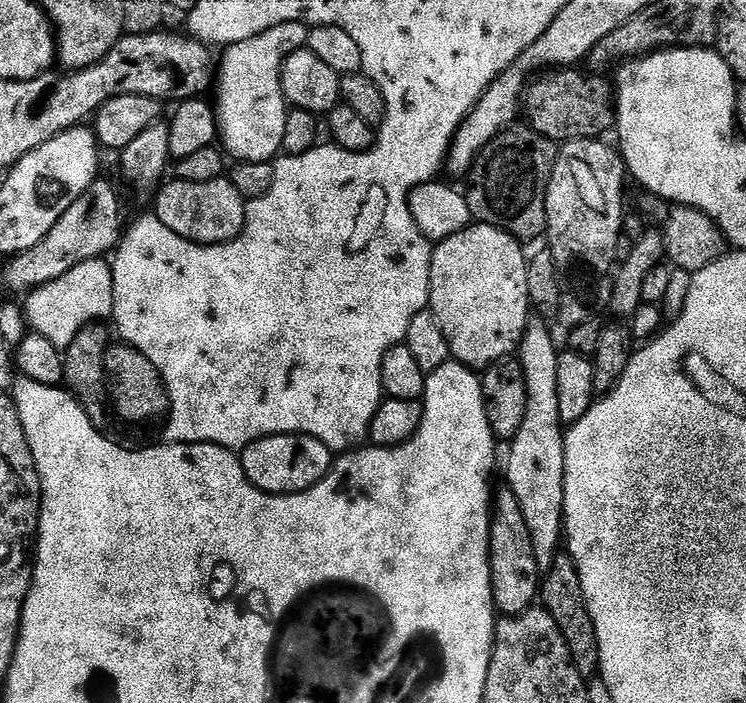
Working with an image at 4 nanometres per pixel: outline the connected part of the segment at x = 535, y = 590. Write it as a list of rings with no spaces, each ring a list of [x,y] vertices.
[[[501,486],[497,492],[495,489],[490,504],[488,565],[492,575],[492,603],[500,616],[517,616],[537,603],[542,569],[534,558],[534,546],[530,546],[530,530],[526,530],[522,506],[518,506],[518,498],[514,498],[507,486]]]

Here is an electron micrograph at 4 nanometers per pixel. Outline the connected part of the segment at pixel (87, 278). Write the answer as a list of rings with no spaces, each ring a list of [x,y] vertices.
[[[104,258],[82,262],[74,266],[74,270],[62,274],[62,278],[54,278],[54,282],[32,289],[26,300],[26,319],[31,331],[50,338],[54,346],[66,349],[83,328],[111,317],[114,310],[112,265]]]

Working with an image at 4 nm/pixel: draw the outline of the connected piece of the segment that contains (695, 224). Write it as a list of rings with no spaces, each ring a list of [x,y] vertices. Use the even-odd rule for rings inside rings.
[[[651,194],[641,195],[640,216],[653,220],[655,227],[664,237],[664,254],[667,263],[673,269],[681,268],[685,274],[691,274],[710,266],[715,260],[719,260],[726,252],[726,241],[722,230],[704,212],[696,208],[688,208],[684,204],[671,204],[661,200],[659,196]]]

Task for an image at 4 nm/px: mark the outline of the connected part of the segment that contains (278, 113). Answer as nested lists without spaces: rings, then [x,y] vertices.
[[[302,21],[298,22],[282,22],[278,26],[274,26],[270,30],[263,31],[262,34],[258,34],[254,38],[247,39],[244,42],[236,43],[229,45],[223,52],[225,52],[223,58],[220,58],[220,63],[218,66],[218,75],[216,79],[216,91],[218,90],[218,102],[215,101],[214,107],[216,110],[216,121],[217,121],[217,131],[218,136],[225,150],[225,153],[235,161],[250,161],[250,162],[260,162],[273,161],[282,150],[282,139],[283,139],[283,131],[286,128],[286,118],[288,117],[288,104],[284,98],[284,91],[281,90],[281,68],[285,64],[286,58],[290,56],[290,54],[297,52],[299,48],[305,47],[308,43],[308,34],[310,28],[309,25],[304,24]]]

